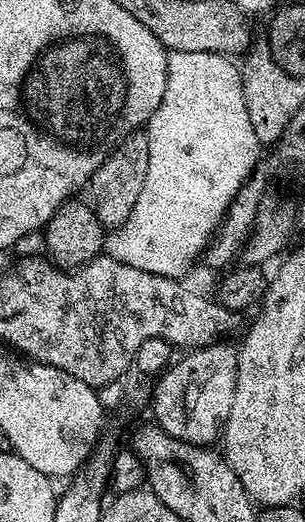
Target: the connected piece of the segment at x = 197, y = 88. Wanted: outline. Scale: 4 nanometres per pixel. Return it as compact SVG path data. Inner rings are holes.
M168 52L168 81L166 82L166 94L162 94L162 102L158 110L154 110L151 119L146 125L148 149L150 150L150 170L146 170L146 186L142 194L138 194L138 202L134 202L134 210L130 210L130 218L119 228L109 231L106 236L106 252L118 262L126 266L134 266L134 270L146 270L150 274L159 276L187 277L187 272L195 266L203 257L208 241L216 234L225 213L231 207L236 195L248 179L257 171L256 159L262 152L262 145L254 134L254 126L250 126L250 114L246 114L246 98L242 94L242 78L240 68L229 57L209 52Z

